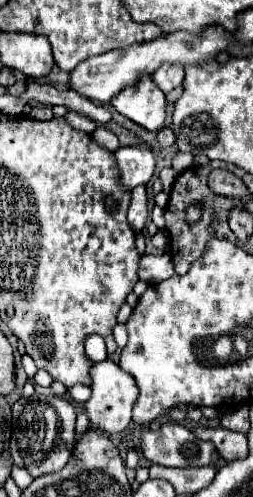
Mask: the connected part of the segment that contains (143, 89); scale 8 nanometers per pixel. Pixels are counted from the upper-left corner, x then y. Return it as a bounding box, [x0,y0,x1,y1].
[109,75,165,133]

